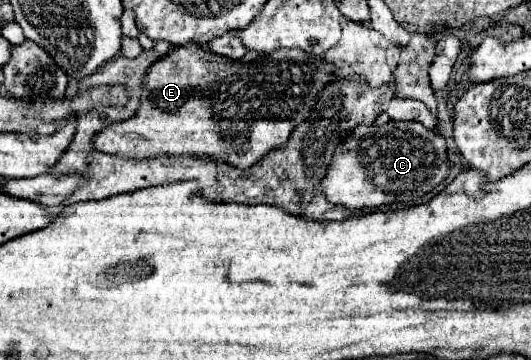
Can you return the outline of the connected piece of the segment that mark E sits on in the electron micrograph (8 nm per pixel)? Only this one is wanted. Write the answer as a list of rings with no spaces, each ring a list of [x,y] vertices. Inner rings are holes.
[[[187,45],[187,47],[177,47],[173,53],[165,55],[163,59],[159,59],[155,65],[151,65],[151,73],[147,73],[143,85],[145,85],[145,91],[143,91],[143,97],[141,97],[141,107],[139,107],[139,113],[135,117],[131,117],[131,121],[123,121],[121,125],[109,125],[103,133],[97,133],[95,135],[95,149],[101,151],[101,153],[109,153],[109,155],[121,155],[125,159],[153,159],[153,157],[161,157],[161,155],[169,155],[169,157],[213,157],[213,159],[221,159],[237,169],[249,169],[251,165],[259,163],[267,153],[275,151],[275,149],[283,149],[287,145],[287,139],[291,135],[291,131],[295,129],[297,123],[301,121],[307,121],[309,119],[309,113],[317,101],[317,95],[325,89],[327,83],[331,83],[335,79],[335,73],[329,71],[325,65],[325,59],[321,55],[309,55],[309,53],[303,53],[301,49],[275,49],[273,53],[263,53],[263,55],[257,55],[255,59],[245,59],[245,61],[231,61],[227,57],[219,57],[207,49],[203,49],[201,45]]]

